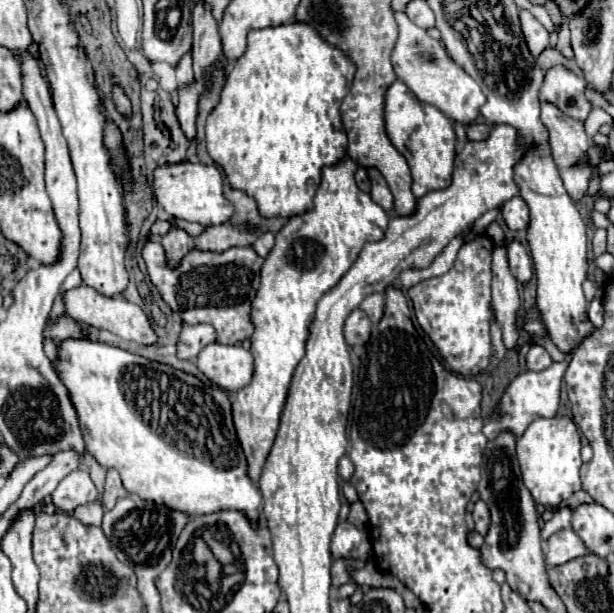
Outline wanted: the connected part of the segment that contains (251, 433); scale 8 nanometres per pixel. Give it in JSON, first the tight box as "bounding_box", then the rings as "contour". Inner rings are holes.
{"bounding_box":[232,155,390,483],"contour":[[[350,155],[322,169],[322,181],[314,195],[314,209],[288,219],[276,233],[276,245],[262,265],[260,291],[252,301],[254,333],[250,337],[250,351],[256,363],[254,377],[248,387],[236,393],[236,399],[232,393],[234,427],[248,463],[248,477],[254,483],[260,479],[272,449],[292,371],[304,357],[304,343],[316,301],[352,267],[364,243],[384,237],[384,229],[390,221],[390,215],[356,185],[356,169],[358,165]]]}

